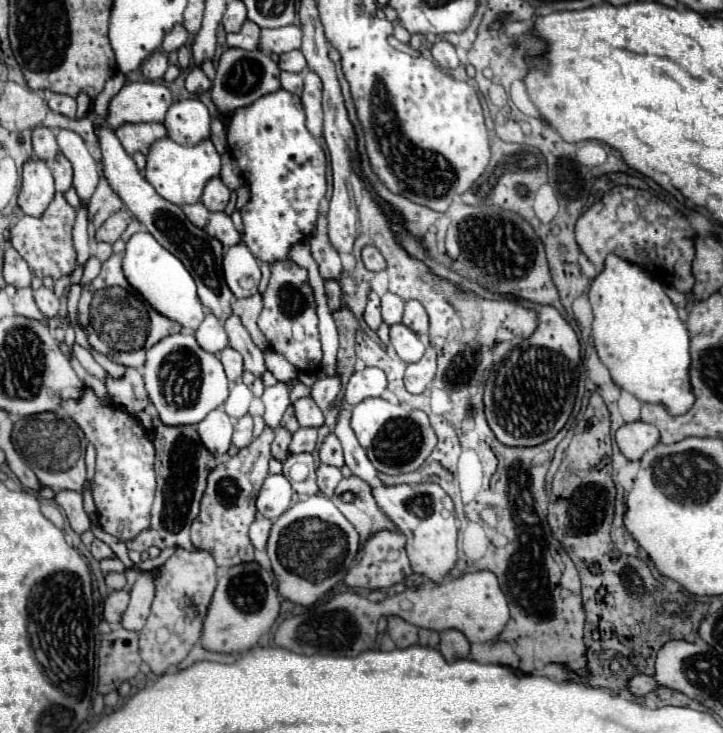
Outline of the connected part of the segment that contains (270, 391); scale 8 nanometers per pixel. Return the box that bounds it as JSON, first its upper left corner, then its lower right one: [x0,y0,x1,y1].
[261,382,291,428]

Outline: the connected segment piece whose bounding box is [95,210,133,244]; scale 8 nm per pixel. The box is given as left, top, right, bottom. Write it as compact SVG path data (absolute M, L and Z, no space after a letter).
M119 210L119 212L115 212L115 214L109 216L109 218L105 220L105 224L97 230L97 234L95 234L97 242L109 242L109 244L113 244L113 242L121 236L121 232L129 226L131 220L133 220L133 216L131 216L129 210Z

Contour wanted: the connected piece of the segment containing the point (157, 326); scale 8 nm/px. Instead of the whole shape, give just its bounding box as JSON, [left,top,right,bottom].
[77,254,181,368]

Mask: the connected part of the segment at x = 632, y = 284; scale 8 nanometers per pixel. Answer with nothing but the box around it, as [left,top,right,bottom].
[589,256,695,416]

